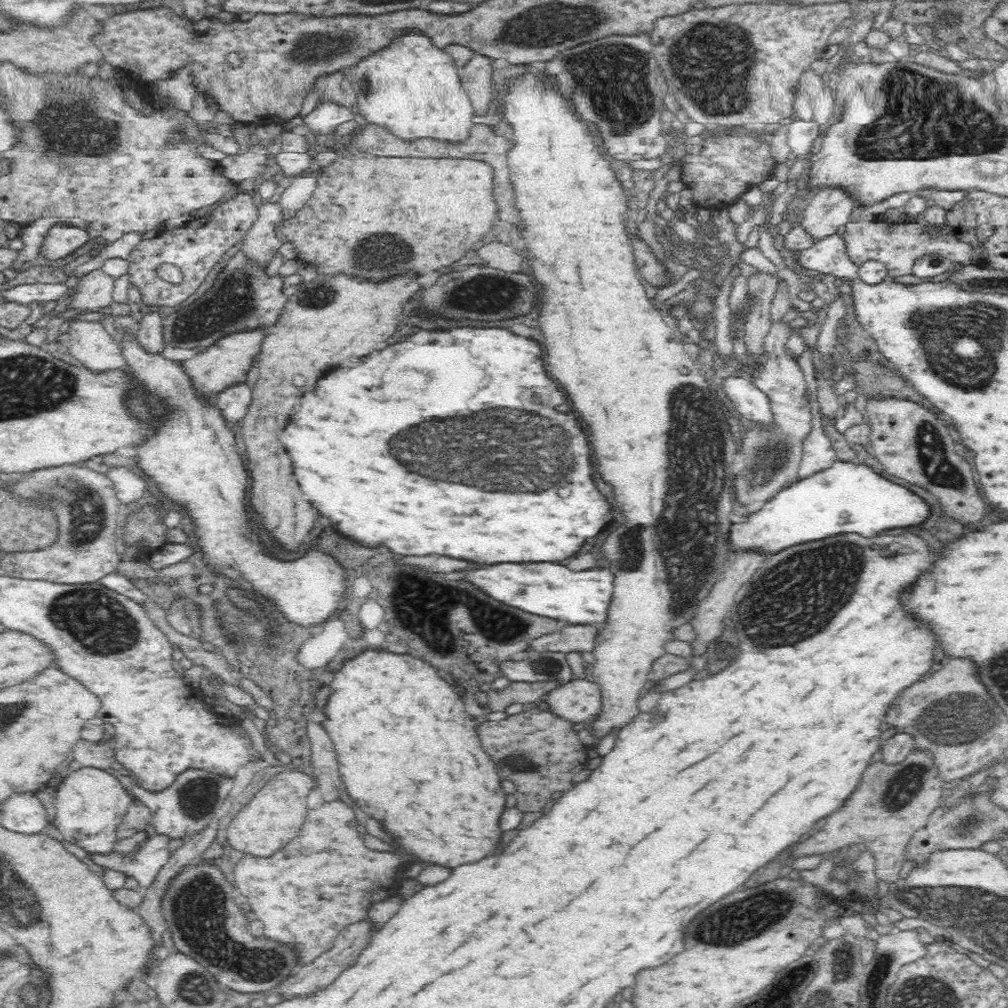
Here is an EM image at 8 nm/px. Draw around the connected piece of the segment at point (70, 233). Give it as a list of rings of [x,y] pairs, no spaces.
[[[59,224],[48,230],[39,254],[44,256],[45,261],[48,259],[54,262],[60,258],[66,258],[74,250],[83,247],[88,239],[90,236],[86,228],[76,224]]]

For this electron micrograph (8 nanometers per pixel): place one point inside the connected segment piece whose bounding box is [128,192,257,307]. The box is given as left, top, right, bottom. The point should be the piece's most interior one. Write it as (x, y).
(193, 248)

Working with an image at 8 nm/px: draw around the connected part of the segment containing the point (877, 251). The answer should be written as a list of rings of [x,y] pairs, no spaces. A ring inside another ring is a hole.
[[[920,219],[911,222],[878,221],[850,221],[846,225],[843,234],[847,253],[850,261],[860,267],[860,264],[868,260],[876,260],[884,264],[887,274],[894,280],[896,276],[908,276],[911,274],[916,258],[922,254],[946,256],[950,262],[962,262],[962,264],[974,264],[987,266],[985,260],[985,245],[980,243],[968,243],[958,240],[954,234],[928,235],[926,228],[920,224]]]

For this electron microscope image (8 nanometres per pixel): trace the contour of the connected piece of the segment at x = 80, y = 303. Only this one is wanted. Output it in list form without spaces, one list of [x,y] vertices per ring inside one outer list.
[[[102,269],[92,270],[79,278],[68,308],[85,312],[95,312],[112,304],[115,279],[106,275]]]

